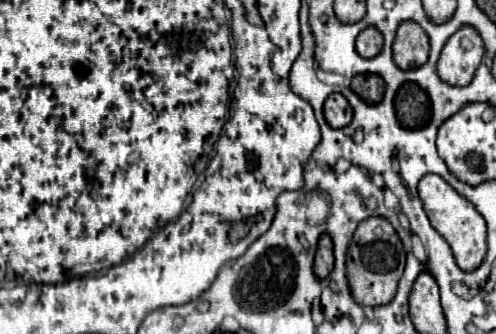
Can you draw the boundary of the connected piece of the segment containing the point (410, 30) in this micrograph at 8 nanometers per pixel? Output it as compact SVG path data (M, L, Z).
M405 21L397 29L393 43L393 59L401 69L417 69L427 63L429 37L415 21Z

